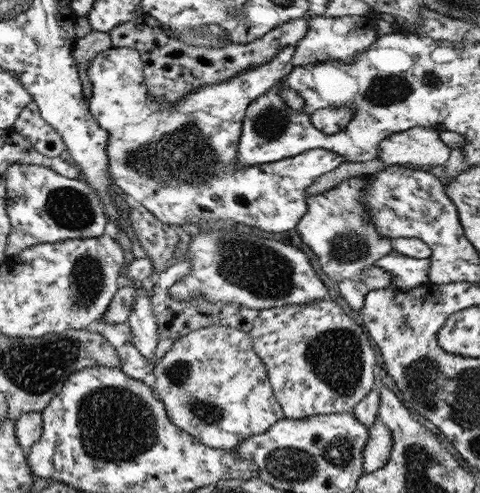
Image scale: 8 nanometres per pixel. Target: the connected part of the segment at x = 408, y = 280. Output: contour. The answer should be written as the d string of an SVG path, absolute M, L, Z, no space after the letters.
M393 250L376 264L391 275L391 288L412 289L429 281L431 259L414 258Z

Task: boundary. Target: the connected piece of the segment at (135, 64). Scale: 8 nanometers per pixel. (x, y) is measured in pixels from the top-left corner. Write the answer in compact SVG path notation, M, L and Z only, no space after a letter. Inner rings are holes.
M294 45L281 48L272 60L254 65L249 71L239 72L232 79L195 88L173 107L149 95L141 56L135 48L112 46L98 53L88 67L93 89L87 101L92 116L110 135L106 145L106 154L109 156L107 170L113 183L162 224L195 224L199 227L246 224L276 234L292 230L308 210L306 189L319 176L338 168L339 164L346 161L345 158L331 150L317 150L282 159L278 163L250 165L241 169L234 164L246 108L253 100L285 80L294 67L294 51Z

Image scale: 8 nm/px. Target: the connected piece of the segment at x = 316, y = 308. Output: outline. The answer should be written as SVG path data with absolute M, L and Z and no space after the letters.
M328 297L310 304L260 311L249 334L286 418L302 420L309 416L353 412L353 408L376 387L376 356L369 334Z

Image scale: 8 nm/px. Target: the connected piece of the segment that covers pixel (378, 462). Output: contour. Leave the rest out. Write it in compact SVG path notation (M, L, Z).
M379 418L370 425L370 442L363 448L364 473L377 471L390 458L392 432Z

